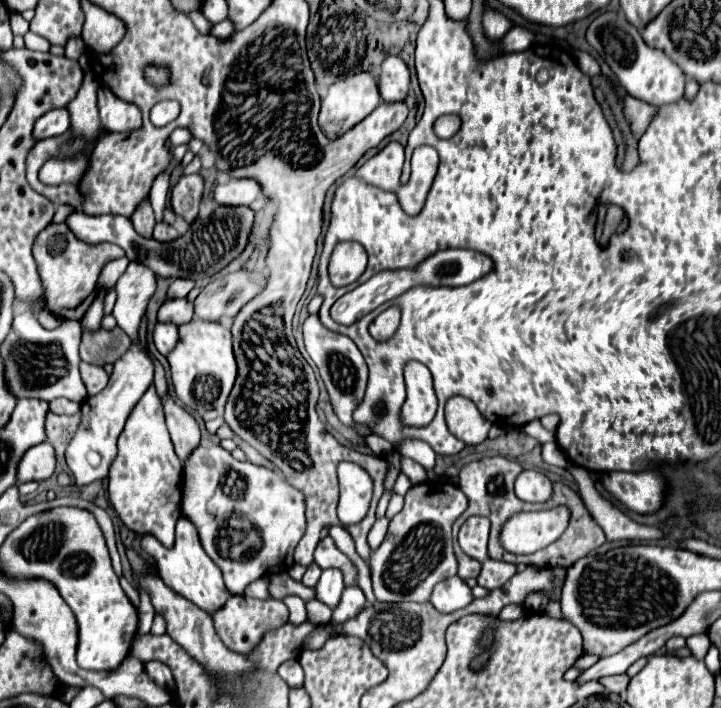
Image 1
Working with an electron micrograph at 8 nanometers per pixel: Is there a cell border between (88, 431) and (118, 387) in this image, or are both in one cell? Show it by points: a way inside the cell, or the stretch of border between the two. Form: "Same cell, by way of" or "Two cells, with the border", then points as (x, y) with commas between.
Same cell, by way of (93, 440), (98, 427)

